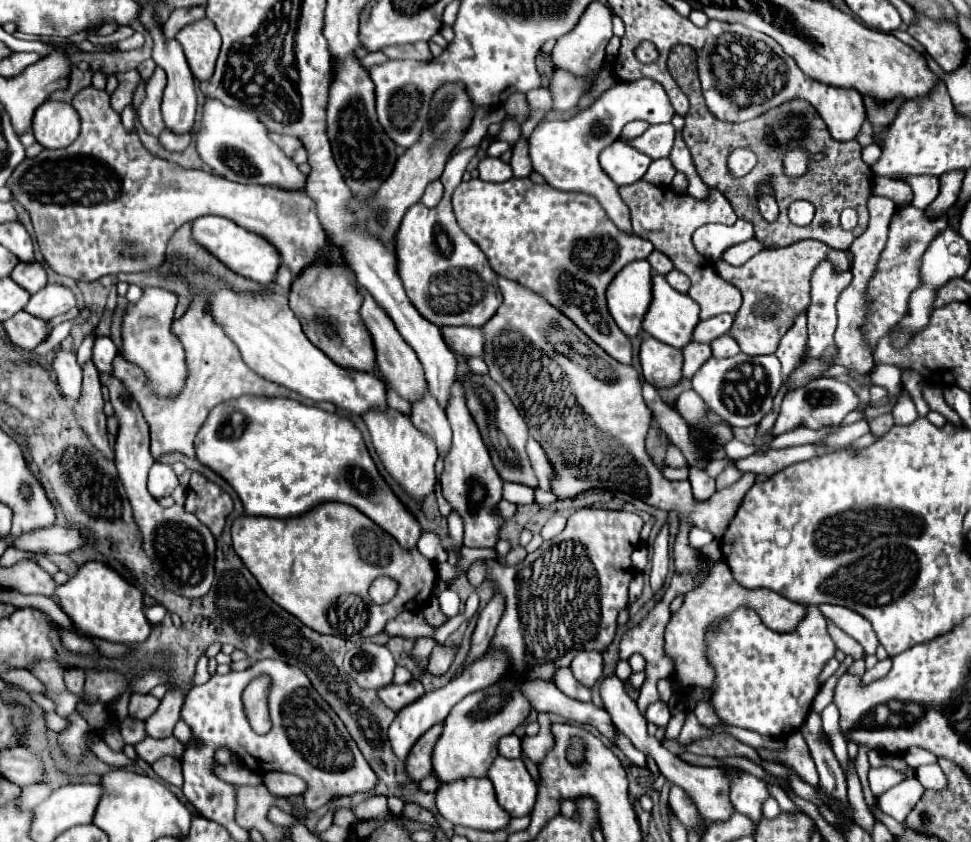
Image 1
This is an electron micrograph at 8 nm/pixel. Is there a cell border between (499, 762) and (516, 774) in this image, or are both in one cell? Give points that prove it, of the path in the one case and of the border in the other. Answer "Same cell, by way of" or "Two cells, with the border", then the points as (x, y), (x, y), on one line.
Same cell, by way of (506, 771)

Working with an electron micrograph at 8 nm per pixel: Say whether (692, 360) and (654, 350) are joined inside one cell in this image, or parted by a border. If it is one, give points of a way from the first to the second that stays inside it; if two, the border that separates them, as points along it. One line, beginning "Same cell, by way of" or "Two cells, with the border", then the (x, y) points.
Two cells, with the border (682, 350), (683, 380)

